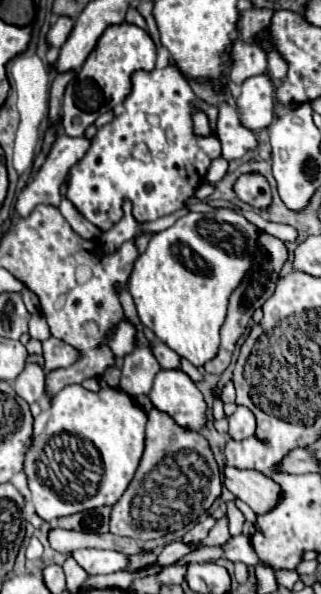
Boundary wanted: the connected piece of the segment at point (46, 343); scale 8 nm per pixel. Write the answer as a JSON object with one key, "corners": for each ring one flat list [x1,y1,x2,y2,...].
{"corners":[[49,336,47,340,43,340,43,358,45,370,57,370,71,366,79,358,79,352,73,346,65,344,63,340]]}

